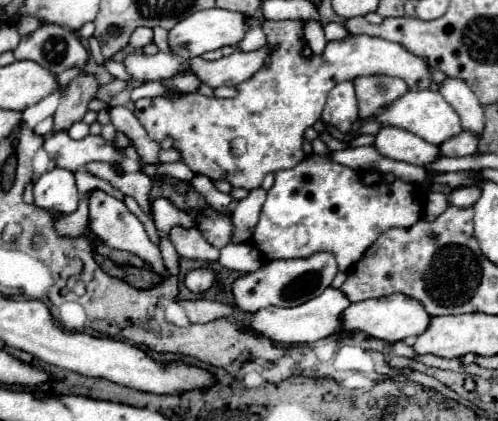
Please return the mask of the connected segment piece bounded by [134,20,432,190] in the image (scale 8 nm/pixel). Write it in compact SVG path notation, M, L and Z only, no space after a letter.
M266 20L262 30L272 46L272 58L268 66L262 66L248 82L236 86L236 98L208 98L202 94L184 94L184 98L140 98L136 102L136 118L148 130L154 140L164 140L166 136L174 138L174 148L182 152L182 160L190 166L194 174L204 174L208 178L224 178L234 188L258 188L268 172L280 172L296 166L304 160L304 130L320 120L326 94L336 84L344 80L352 80L368 74L384 74L402 78L410 90L422 90L432 84L428 62L404 50L396 42L388 42L374 36L346 36L342 40L328 42L322 54L312 54L312 58L304 58L300 50L306 46L304 42L304 22L302 20Z

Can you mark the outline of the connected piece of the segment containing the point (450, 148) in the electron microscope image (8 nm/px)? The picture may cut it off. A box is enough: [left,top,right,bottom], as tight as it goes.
[440,130,480,156]

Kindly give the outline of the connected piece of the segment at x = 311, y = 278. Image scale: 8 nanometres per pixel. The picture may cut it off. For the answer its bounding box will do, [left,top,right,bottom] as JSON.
[232,252,338,312]

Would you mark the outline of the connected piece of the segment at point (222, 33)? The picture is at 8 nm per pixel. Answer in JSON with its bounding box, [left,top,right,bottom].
[168,8,246,58]

